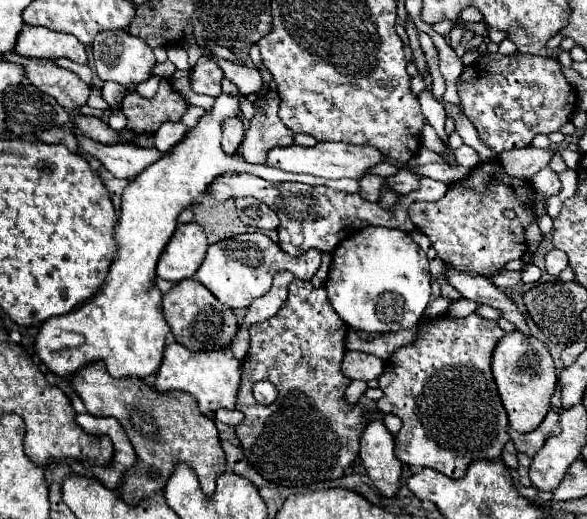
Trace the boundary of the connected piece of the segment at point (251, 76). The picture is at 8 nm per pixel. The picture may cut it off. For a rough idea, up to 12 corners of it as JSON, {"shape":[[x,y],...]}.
{"shape":[[214,59],[224,77],[242,95],[262,89],[262,75],[256,67],[234,65]]}

